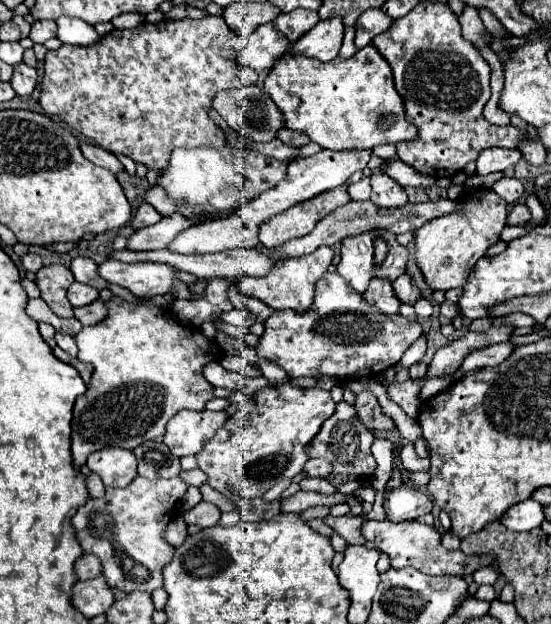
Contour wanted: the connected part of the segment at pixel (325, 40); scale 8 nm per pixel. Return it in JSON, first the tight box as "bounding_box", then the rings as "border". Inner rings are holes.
{"bounding_box":[287,17,343,61],"border":[[[339,17],[319,21],[315,27],[311,27],[299,41],[291,45],[287,55],[303,55],[303,57],[315,57],[319,61],[331,61],[337,57],[339,47],[343,41],[343,23]]]}

